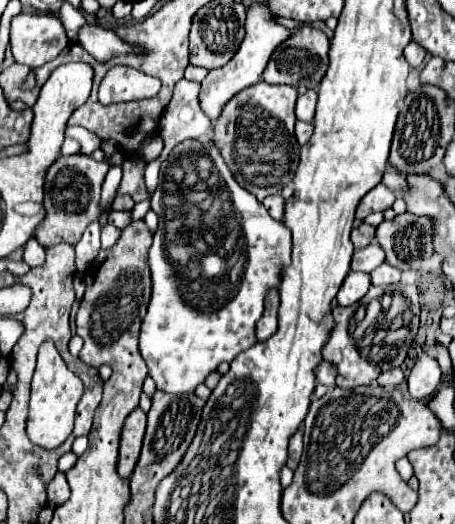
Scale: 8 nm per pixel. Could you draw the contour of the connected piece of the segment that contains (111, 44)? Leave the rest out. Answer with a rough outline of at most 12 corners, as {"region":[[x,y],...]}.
{"region":[[84,25],[78,43],[98,61],[120,53],[146,55],[114,29]]}

